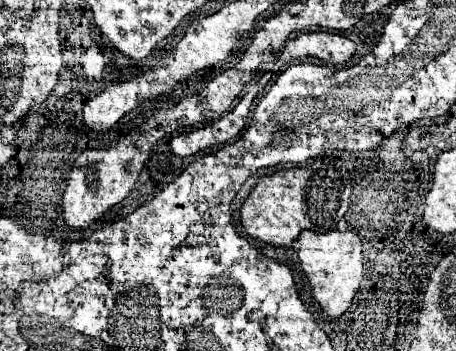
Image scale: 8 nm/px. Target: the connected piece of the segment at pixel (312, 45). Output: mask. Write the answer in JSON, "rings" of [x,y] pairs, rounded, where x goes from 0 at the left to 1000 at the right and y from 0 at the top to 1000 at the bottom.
{"rings":[[[717,88],[656,94],[656,105],[629,117],[625,140],[643,168],[700,162],[721,185],[752,185],[779,157],[779,123],[770,111]]]}

